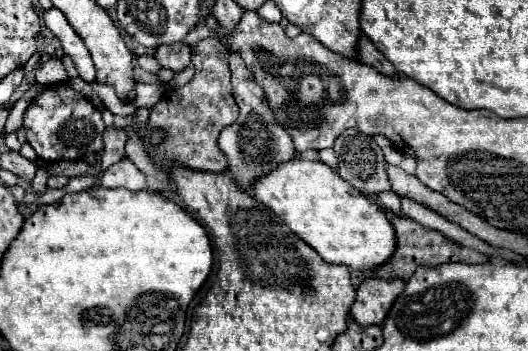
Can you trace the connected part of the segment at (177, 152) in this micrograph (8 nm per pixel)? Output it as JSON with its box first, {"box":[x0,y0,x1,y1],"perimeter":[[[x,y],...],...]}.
{"box":[146,38,240,172],"perimeter":[[[216,38],[200,40],[192,44],[192,48],[194,48],[192,64],[196,70],[194,78],[186,86],[166,92],[162,100],[150,110],[148,128],[156,126],[164,128],[168,138],[158,150],[148,148],[146,142],[146,152],[154,158],[154,162],[164,166],[170,162],[178,162],[188,168],[224,172],[228,168],[228,158],[218,148],[218,134],[224,126],[234,124],[240,114],[230,88],[230,66],[228,66],[230,54]]]}

